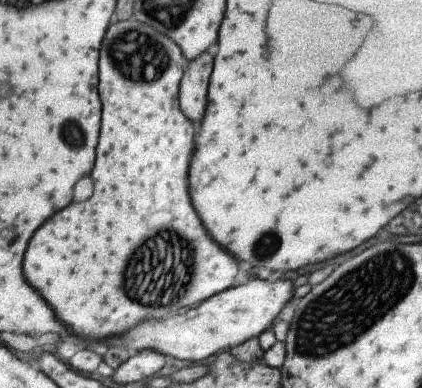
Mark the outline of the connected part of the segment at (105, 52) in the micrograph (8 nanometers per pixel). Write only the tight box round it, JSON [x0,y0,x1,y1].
[23,20,237,343]

